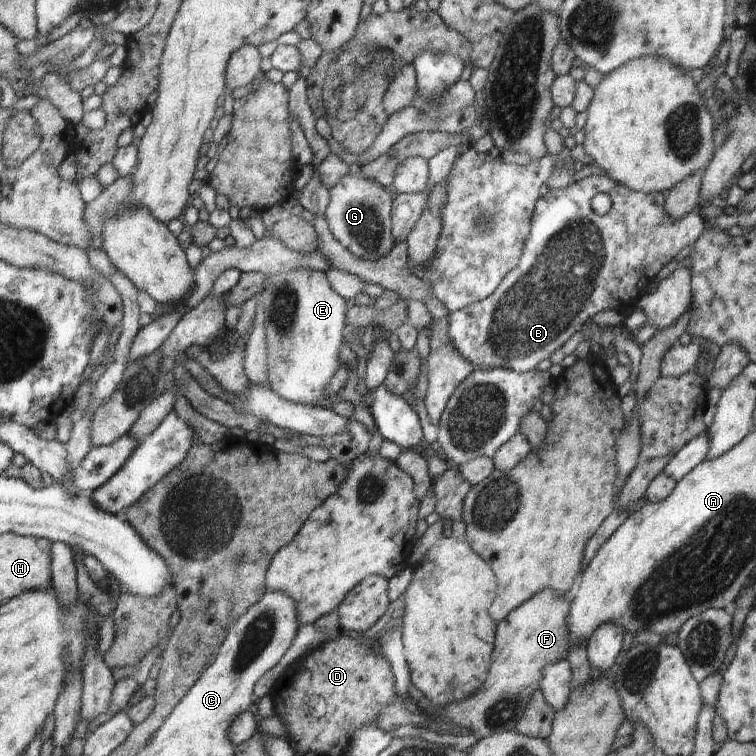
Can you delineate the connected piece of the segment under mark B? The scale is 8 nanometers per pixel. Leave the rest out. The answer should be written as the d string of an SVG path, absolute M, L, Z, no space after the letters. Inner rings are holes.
M591 175L584 179L568 186L568 188L550 189L544 196L540 196L536 202L536 208L534 208L534 216L530 222L530 232L526 242L524 242L524 248L522 250L522 256L520 256L520 262L514 270L510 270L504 280L500 282L498 288L484 300L472 303L465 308L458 311L449 313L449 325L448 336L450 336L450 342L454 346L454 350L466 360L470 362L473 368L480 368L480 370L490 370L490 368L506 368L508 370L514 370L516 372L530 372L534 371L536 366L550 358L556 350L562 348L566 341L582 330L587 320L590 320L593 316L596 316L598 312L604 312L604 310L617 310L624 314L626 310L633 310L636 308L636 302L647 294L648 287L654 282L658 272L664 268L664 264L668 264L672 258L676 258L686 246L693 244L695 240L702 234L704 223L702 218L698 216L697 212L686 214L684 218L680 220L672 220L668 214L666 214L666 202L664 202L664 192L635 192L614 182L608 176ZM598 193L607 194L612 200L611 209L604 215L597 214L591 206L592 198Z

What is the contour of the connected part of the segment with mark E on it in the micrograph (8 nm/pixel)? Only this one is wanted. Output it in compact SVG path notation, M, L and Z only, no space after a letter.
M310 268L270 275L260 294L264 305L268 382L282 399L315 407L326 398L328 384L340 367L342 330L348 309L345 299L336 294L326 273Z

